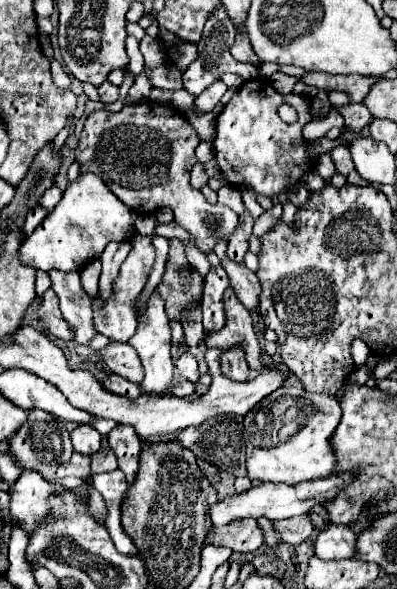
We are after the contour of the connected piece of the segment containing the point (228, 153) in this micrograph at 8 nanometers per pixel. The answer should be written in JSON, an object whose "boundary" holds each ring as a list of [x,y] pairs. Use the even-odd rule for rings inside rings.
{"boundary":[[[266,77],[244,81],[216,119],[214,151],[224,179],[236,187],[252,187],[258,195],[270,199],[298,185],[314,169],[314,161],[308,155],[310,141],[302,135],[302,127],[314,119],[310,107],[312,101],[306,95],[280,95]],[[280,103],[290,103],[298,111],[296,123],[288,125],[278,117],[276,109]]]}

